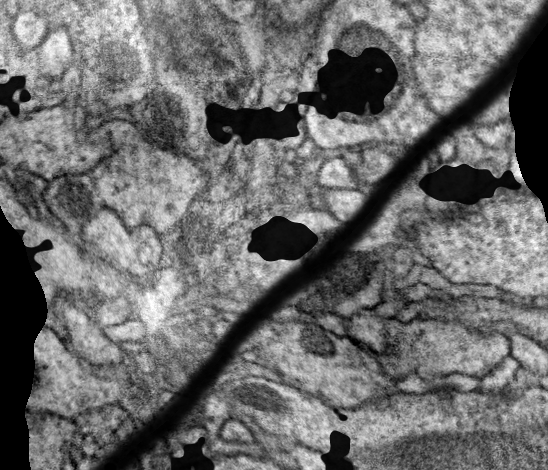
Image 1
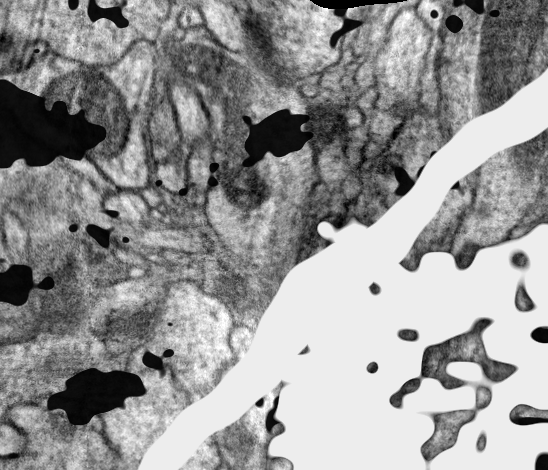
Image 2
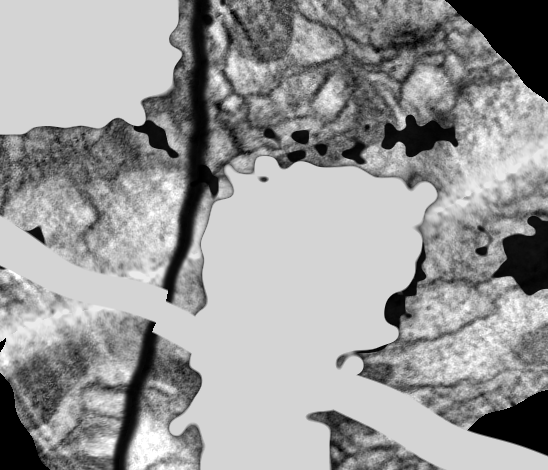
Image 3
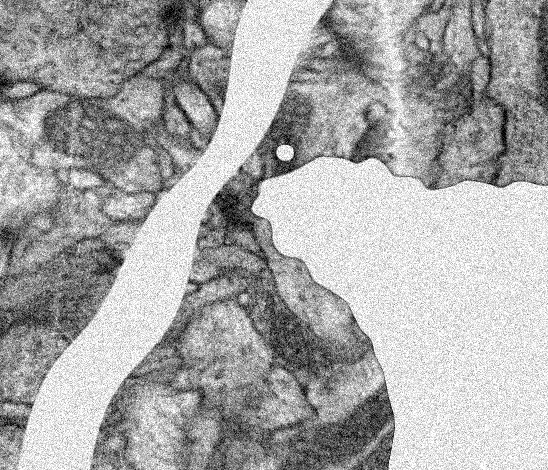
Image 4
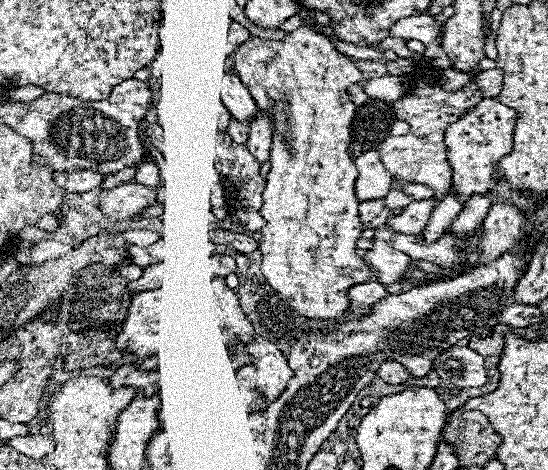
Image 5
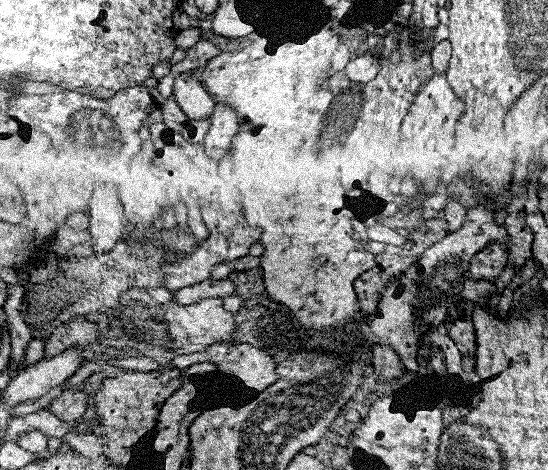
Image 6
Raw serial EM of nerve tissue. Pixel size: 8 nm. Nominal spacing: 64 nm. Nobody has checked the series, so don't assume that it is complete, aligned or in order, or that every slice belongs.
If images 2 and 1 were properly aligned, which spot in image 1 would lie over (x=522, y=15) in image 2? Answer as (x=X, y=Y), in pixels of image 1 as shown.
(x=496, y=469)

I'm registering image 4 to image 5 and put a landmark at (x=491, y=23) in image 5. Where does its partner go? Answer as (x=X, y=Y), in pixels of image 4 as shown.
(x=479, y=10)

